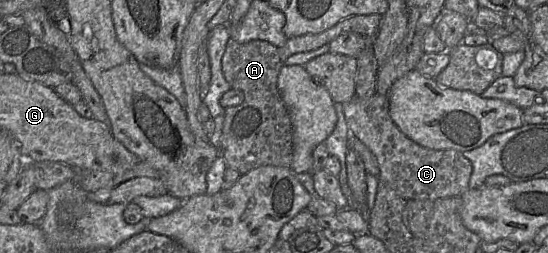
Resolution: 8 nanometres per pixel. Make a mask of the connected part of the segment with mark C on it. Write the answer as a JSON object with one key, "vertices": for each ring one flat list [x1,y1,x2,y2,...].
{"vertices":[[375,93,369,98,354,97,343,104,349,135,358,138,375,155,380,174,378,179,389,185,399,196,406,200,439,199,461,196,469,189,472,163,463,152,453,149,434,150,423,147,402,133,389,114,389,96]]}

